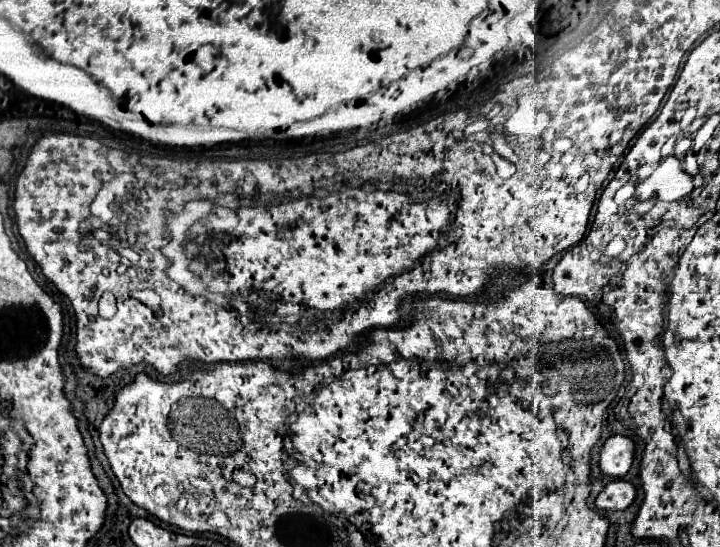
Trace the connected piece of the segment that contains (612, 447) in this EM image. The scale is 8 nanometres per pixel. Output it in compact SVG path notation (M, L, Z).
M626 435L610 437L600 451L600 469L604 475L624 477L634 463L636 443Z

